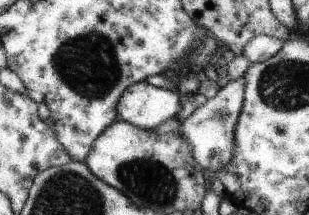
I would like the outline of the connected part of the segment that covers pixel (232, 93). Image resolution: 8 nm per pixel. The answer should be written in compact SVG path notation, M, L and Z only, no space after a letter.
M244 77L230 81L226 86L220 88L216 95L208 99L203 106L186 116L185 120L181 122L179 135L182 135L190 146L193 146L196 162L203 166L204 170L211 170L213 174L217 170L223 169L223 166L228 164L235 155L235 126L243 110L245 82Z

